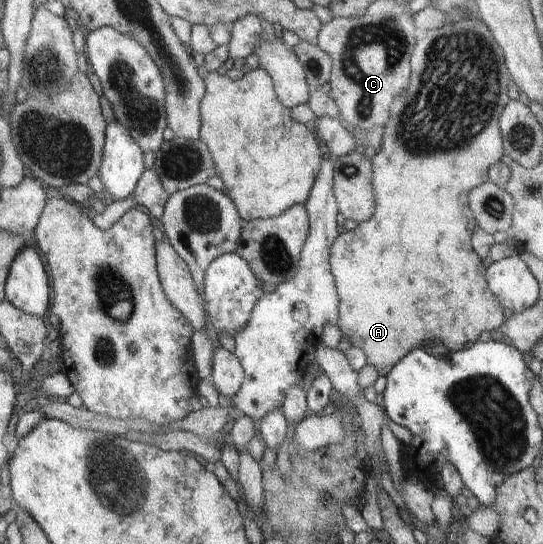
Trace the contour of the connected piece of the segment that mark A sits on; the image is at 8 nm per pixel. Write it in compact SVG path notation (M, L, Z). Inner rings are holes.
M479 17L463 18L453 22L453 25L445 25L439 29L421 32L416 40L411 61L413 61L413 77L409 79L409 87L393 101L389 121L383 127L383 145L379 151L375 152L375 157L370 159L373 171L373 195L375 195L375 203L377 203L375 213L369 221L360 223L355 229L342 229L339 237L329 249L330 269L339 299L339 321L337 321L336 326L340 329L343 337L347 337L351 341L351 346L361 347L361 351L367 355L367 363L371 363L377 369L379 376L386 376L412 349L421 348L423 341L441 342L449 352L463 351L465 345L474 344L483 331L497 330L505 321L502 305L487 287L486 268L481 262L482 259L472 247L471 236L472 231L476 228L476 221L468 199L472 189L490 181L487 173L489 167L501 162L505 154L503 138L499 129L499 116L510 100L507 95L507 83L511 77L506 68L503 51L499 47L499 43L495 41L493 33L489 31L489 27ZM463 73L471 73L469 75L471 89L467 91L465 99L461 99L461 75Z

